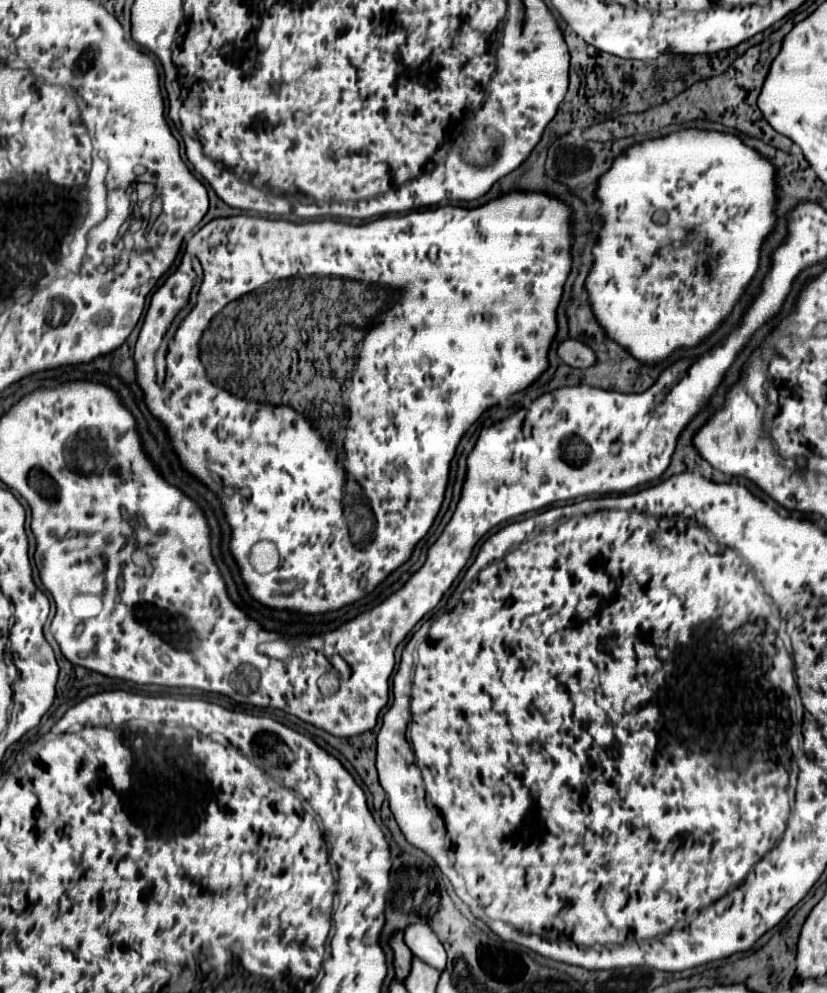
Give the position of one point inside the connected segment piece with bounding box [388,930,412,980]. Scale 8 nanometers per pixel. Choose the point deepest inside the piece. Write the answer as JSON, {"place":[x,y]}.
{"place":[402,955]}

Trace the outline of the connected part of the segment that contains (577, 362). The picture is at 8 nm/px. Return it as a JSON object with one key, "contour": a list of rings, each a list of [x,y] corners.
{"contour":[[[564,340],[558,346],[558,356],[572,368],[590,368],[598,360],[594,350],[580,340]]]}

